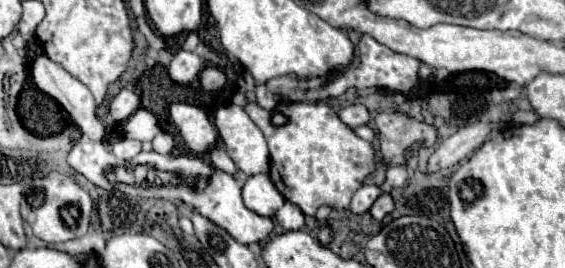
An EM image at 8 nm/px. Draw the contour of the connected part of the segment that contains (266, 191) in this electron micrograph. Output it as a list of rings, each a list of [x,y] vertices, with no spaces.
[[[268,174],[250,176],[242,188],[242,198],[246,208],[260,216],[274,216],[274,212],[284,204],[284,196],[276,190]]]

